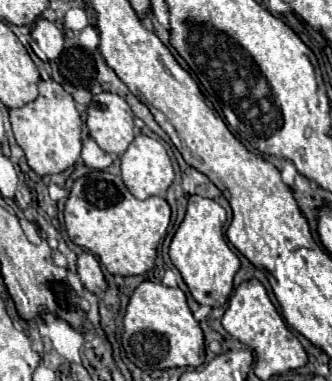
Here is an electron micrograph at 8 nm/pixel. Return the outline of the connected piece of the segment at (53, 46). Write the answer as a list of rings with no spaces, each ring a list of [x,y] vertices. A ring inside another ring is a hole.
[[[40,18],[36,26],[32,28],[32,38],[38,44],[38,48],[48,56],[48,60],[54,60],[60,56],[64,48],[64,36],[62,32],[48,20]]]

